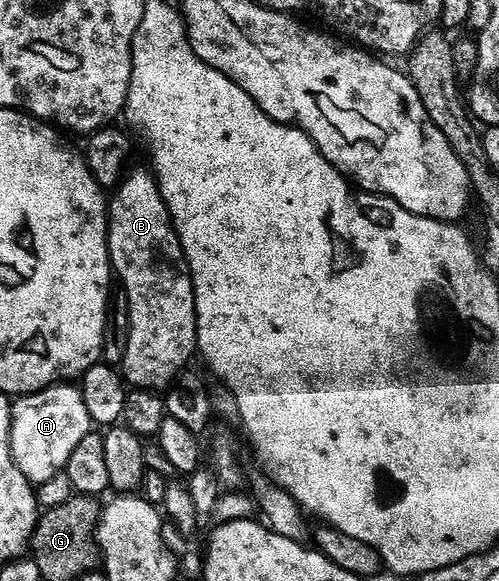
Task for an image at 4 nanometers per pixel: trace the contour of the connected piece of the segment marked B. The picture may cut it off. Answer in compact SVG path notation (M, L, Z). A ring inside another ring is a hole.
M147 167L134 168L107 201L108 259L128 299L130 318L122 375L133 388L164 390L189 367L188 359L197 351L194 290L156 177Z

